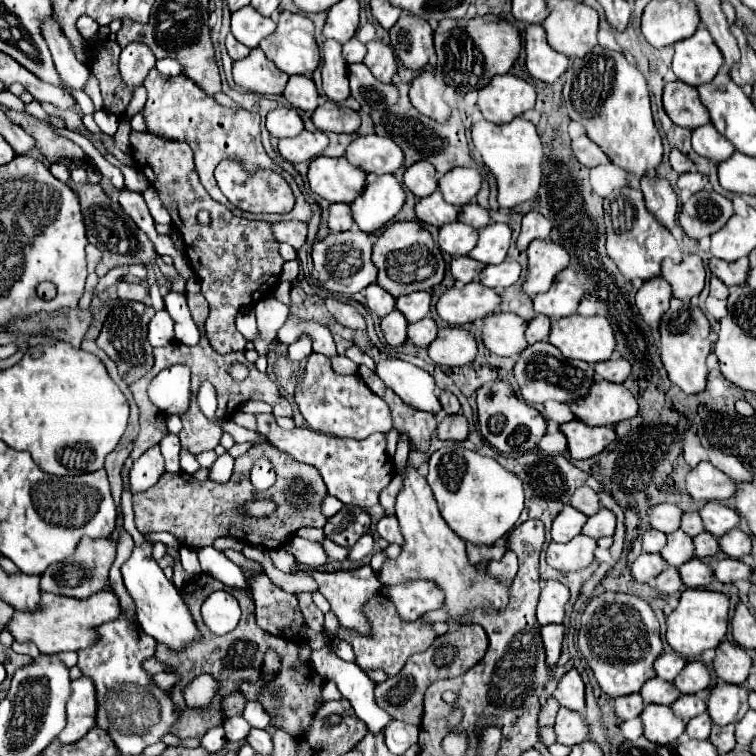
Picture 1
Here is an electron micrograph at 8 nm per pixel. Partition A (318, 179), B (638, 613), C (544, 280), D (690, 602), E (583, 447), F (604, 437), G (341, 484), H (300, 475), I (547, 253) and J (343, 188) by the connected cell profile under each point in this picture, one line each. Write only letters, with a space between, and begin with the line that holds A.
A J
B
C I
D
E F
G
H

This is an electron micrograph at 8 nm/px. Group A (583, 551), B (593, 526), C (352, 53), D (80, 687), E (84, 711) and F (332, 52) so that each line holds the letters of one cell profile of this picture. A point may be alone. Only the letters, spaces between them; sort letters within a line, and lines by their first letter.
A
B
C
D E
F

